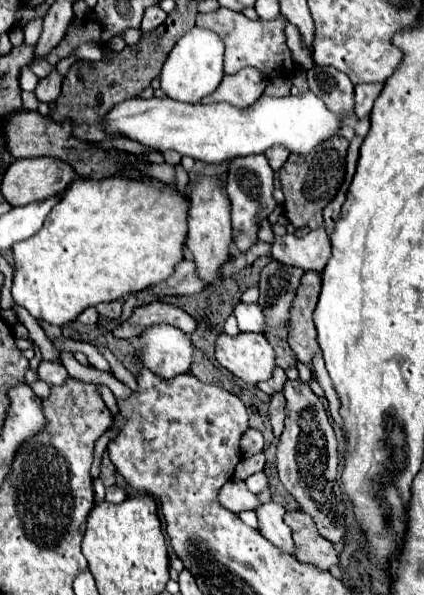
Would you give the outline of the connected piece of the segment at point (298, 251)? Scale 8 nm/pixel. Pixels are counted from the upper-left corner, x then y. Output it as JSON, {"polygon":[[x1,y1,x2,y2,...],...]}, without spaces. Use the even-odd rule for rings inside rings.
{"polygon":[[319,225,305,237,275,235,271,255,283,265,301,267,305,271,323,271,331,255,331,243,325,225]]}

